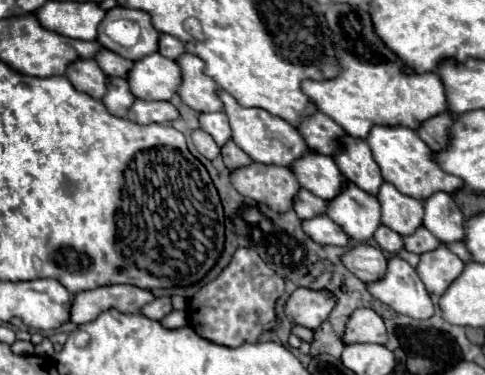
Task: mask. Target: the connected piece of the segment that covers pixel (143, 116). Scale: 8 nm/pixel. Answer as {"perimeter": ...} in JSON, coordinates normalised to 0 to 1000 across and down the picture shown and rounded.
{"perimeter":[[[280,264],[268,301],[264,301],[264,317],[276,323],[276,328],[289,328],[289,333],[301,333],[301,328],[346,328],[346,323],[359,323],[367,317],[371,301],[367,291],[346,275],[346,269],[293,269],[293,264]]]}

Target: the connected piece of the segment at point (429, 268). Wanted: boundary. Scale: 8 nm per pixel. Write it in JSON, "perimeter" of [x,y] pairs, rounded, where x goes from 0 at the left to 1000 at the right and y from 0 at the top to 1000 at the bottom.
{"perimeter":[[[903,659],[899,669],[866,680],[866,707],[858,723],[891,787],[911,787],[944,744],[957,712],[957,696],[924,659]]]}

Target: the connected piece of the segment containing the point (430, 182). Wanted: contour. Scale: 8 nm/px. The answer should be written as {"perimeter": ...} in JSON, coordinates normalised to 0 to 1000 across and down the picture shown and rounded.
{"perimeter":[[[767,339],[755,381],[767,397],[767,419],[779,435],[792,483],[808,488],[825,515],[845,520],[862,536],[882,531],[882,520],[895,520],[899,509],[915,509],[924,520],[957,504],[957,483],[940,467],[915,461],[915,451],[899,435],[891,397],[862,365],[858,349],[841,339]]]}

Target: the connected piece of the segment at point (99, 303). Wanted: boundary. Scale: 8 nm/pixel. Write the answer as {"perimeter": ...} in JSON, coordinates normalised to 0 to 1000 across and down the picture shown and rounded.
{"perimeter":[[[223,760],[223,765],[198,765],[190,776],[165,776],[148,787],[144,861],[153,867],[181,861],[227,819],[252,835],[285,835],[313,797],[318,792],[309,776],[264,760]]]}

